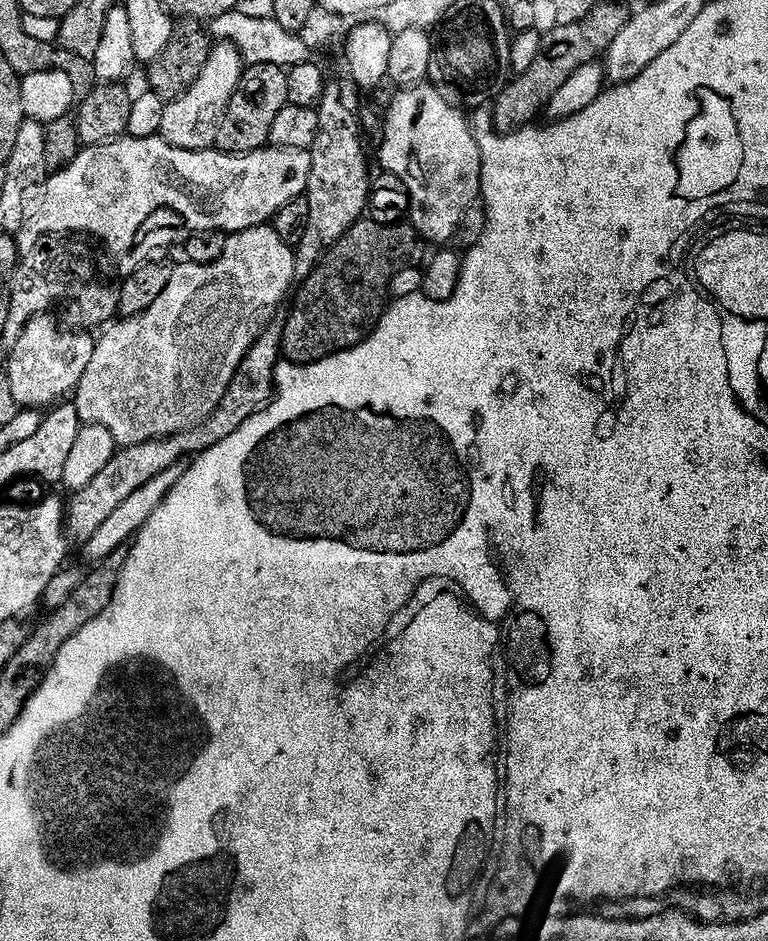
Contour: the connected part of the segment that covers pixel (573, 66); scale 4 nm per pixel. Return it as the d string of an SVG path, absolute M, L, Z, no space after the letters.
M587 14L586 18L582 18L578 25L580 33L577 36L564 36L566 32L563 27L556 26L553 29L552 33L543 37L540 53L534 58L530 68L525 73L517 75L513 84L505 83L499 89L500 104L491 105L492 120L496 123L494 128L497 133L507 134L529 127L535 121L532 119L539 114L540 107L543 104L545 107L552 101L554 94L579 67L593 63L604 52L600 47L600 40L596 40L596 16Z

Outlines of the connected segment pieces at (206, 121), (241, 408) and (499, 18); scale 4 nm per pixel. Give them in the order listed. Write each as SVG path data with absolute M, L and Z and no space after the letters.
M217 43L209 51L206 66L202 66L202 74L198 74L198 82L186 90L174 101L165 103L162 114L162 126L159 137L170 146L182 150L208 150L213 147L216 138L216 126L220 123L220 116L240 81L242 59L235 47L229 43Z
M269 326L260 333L260 337L254 342L254 346L246 354L246 358L238 366L222 402L214 409L204 421L185 432L179 432L173 436L166 436L162 440L151 440L145 444L139 444L133 448L120 448L115 456L106 462L103 470L90 482L90 486L79 489L76 496L66 508L66 536L69 541L77 540L80 546L88 543L88 539L114 514L114 509L130 494L150 482L155 475L167 470L170 466L181 463L186 457L195 458L200 453L218 446L222 438L230 438L242 422L246 422L256 412L259 412L274 395L274 381L276 369L282 360L280 351L280 338L282 332L279 327Z
M464 6L460 16L445 14L444 17L450 20L439 22L434 29L427 79L437 89L453 88L456 91L455 103L465 109L480 108L484 103L487 105L501 87L500 52L496 49L496 39L500 36L500 27L505 27L505 16L503 7L496 12L480 14L476 8Z

